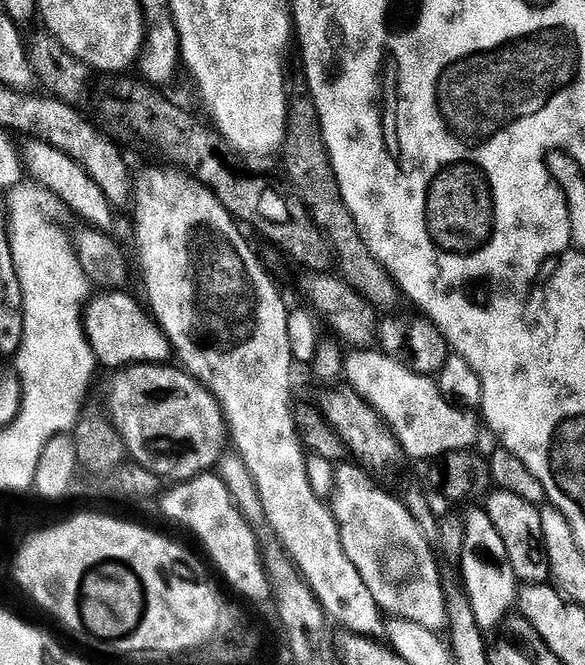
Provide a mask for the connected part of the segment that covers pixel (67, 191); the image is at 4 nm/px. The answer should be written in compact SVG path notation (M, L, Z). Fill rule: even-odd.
M28 138L23 143L19 145L19 149L20 159L24 162L24 171L29 177L33 176L31 179L45 193L53 192L70 211L77 212L85 220L83 222L85 225L97 230L110 229L114 215L112 203L106 198L102 186L98 186L98 182L94 182L94 178L90 178L90 174L86 174L86 170L82 170L78 162L74 162L74 158L70 158L45 140Z

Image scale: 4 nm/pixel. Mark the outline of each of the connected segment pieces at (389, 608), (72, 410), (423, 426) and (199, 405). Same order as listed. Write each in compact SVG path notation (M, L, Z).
M344 462L335 470L336 493L333 494L332 500L330 499L330 509L336 518L346 556L362 576L367 589L374 596L374 602L381 612L389 617L409 620L431 632L443 633L449 621L447 600L440 581L440 564L437 553L422 532L422 526L411 516L405 501L400 498L395 500L386 489L379 488L359 463Z
M28 182L18 183L6 192L10 250L14 254L14 270L24 299L24 333L20 351L14 357L14 369L21 384L20 412L16 417L20 420L20 428L24 428L24 460L36 460L36 452L43 452L52 438L75 429L80 422L80 403L92 380L92 371L98 368L96 355L84 333L84 309L90 299L88 274L78 258L70 232L68 236L62 225L48 217L39 195L41 193Z
M356 350L343 364L343 375L350 388L379 414L396 436L405 457L431 461L436 454L475 449L482 432L477 413L457 406L440 392L437 381L410 370L384 351Z
M130 364L109 375L112 377L108 380L106 412L124 439L127 455L131 459L133 456L139 467L150 470L165 481L183 482L217 467L220 457L225 455L224 440L226 444L230 433L224 410L214 393L183 367L172 367L168 364Z

